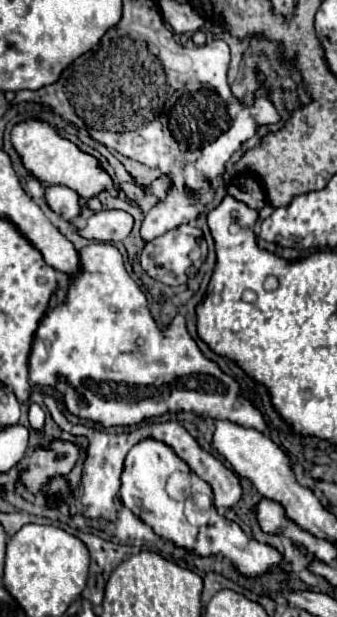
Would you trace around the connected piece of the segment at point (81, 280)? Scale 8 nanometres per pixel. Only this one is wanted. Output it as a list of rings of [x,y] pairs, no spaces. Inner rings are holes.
[[[93,244],[93,246],[85,246],[81,252],[79,252],[79,258],[81,258],[81,272],[71,278],[71,286],[69,286],[69,294],[67,294],[67,300],[65,304],[61,304],[59,308],[55,310],[49,310],[45,314],[45,318],[41,320],[41,326],[37,328],[35,332],[35,340],[33,340],[33,350],[31,350],[31,356],[29,356],[29,378],[35,386],[41,386],[41,388],[53,388],[65,402],[67,410],[79,418],[89,418],[93,422],[99,422],[101,426],[109,428],[109,426],[133,426],[133,424],[139,424],[141,420],[145,418],[153,418],[153,416],[159,416],[163,412],[169,412],[173,408],[179,408],[179,410],[185,410],[185,412],[193,412],[197,416],[203,416],[203,418],[225,418],[225,420],[231,420],[231,422],[237,422],[241,426],[249,426],[249,428],[257,428],[259,432],[269,432],[269,426],[263,418],[263,414],[259,412],[259,408],[241,394],[241,388],[239,388],[239,382],[235,378],[231,378],[229,374],[225,374],[217,362],[209,360],[197,346],[197,342],[191,338],[191,334],[187,332],[187,326],[185,326],[185,318],[183,316],[175,316],[175,320],[171,322],[169,328],[161,330],[155,320],[151,318],[151,312],[147,308],[147,298],[145,294],[141,292],[141,288],[135,284],[135,280],[127,274],[125,266],[123,266],[123,258],[121,258],[121,252],[113,246],[113,244]]]

